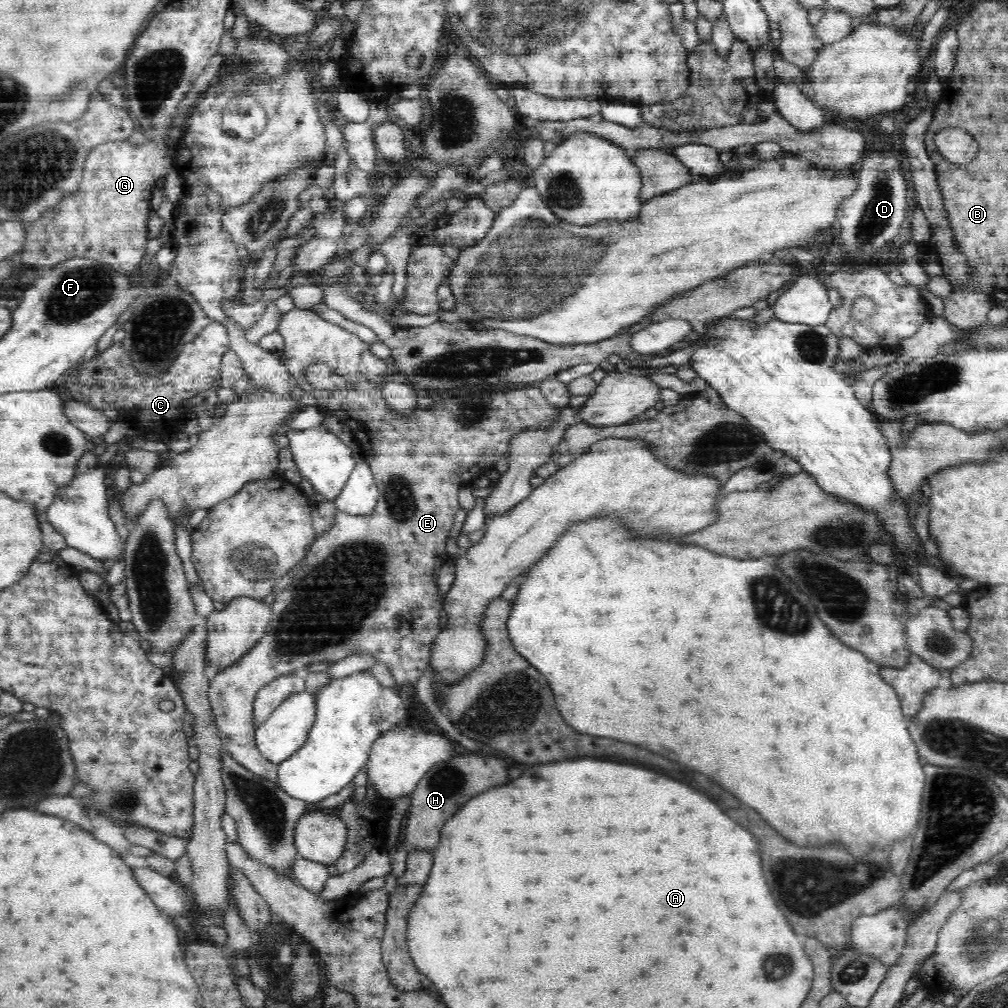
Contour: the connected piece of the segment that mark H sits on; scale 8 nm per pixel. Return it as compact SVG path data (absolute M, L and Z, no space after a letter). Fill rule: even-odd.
M470 754L470 756L458 756L450 758L446 762L434 764L420 779L416 790L410 794L411 805L408 821L404 830L406 836L403 840L403 848L408 852L416 850L433 850L438 846L441 830L450 820L462 804L470 800L470 796L476 796L478 792L486 792L486 788L494 788L494 784L508 784L508 762L502 758L496 758L492 754Z

